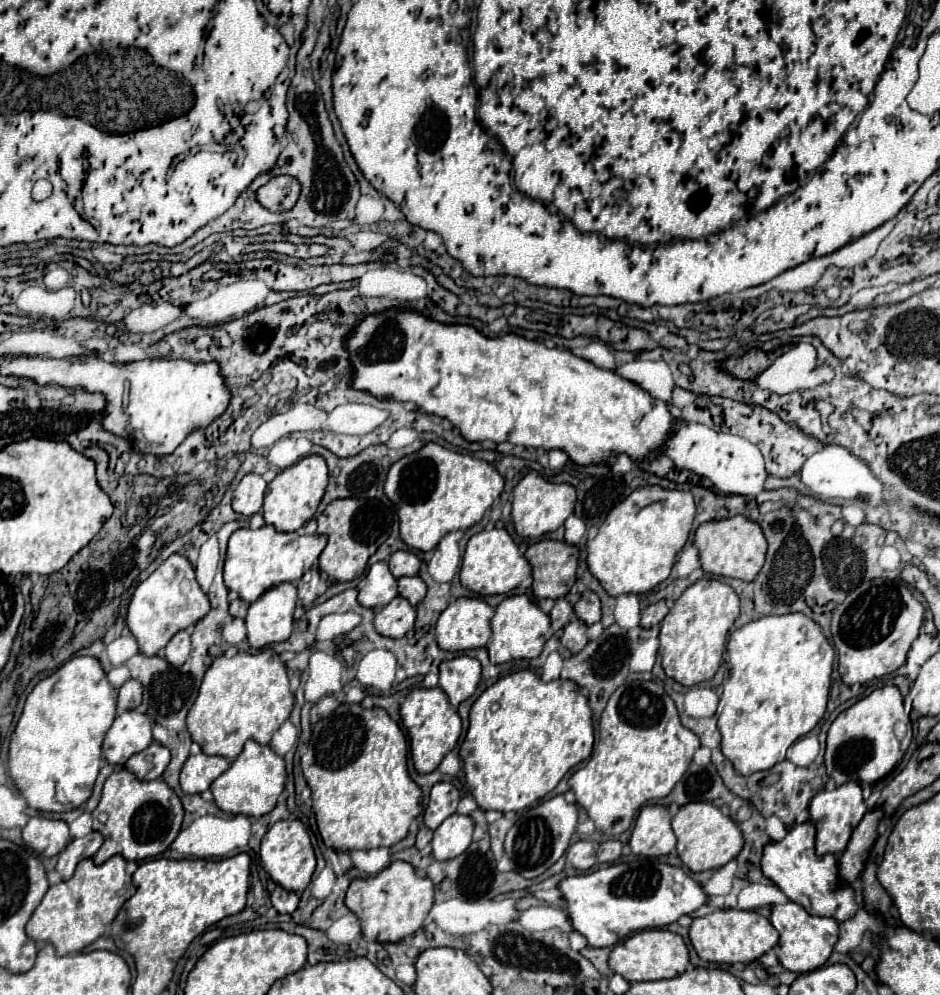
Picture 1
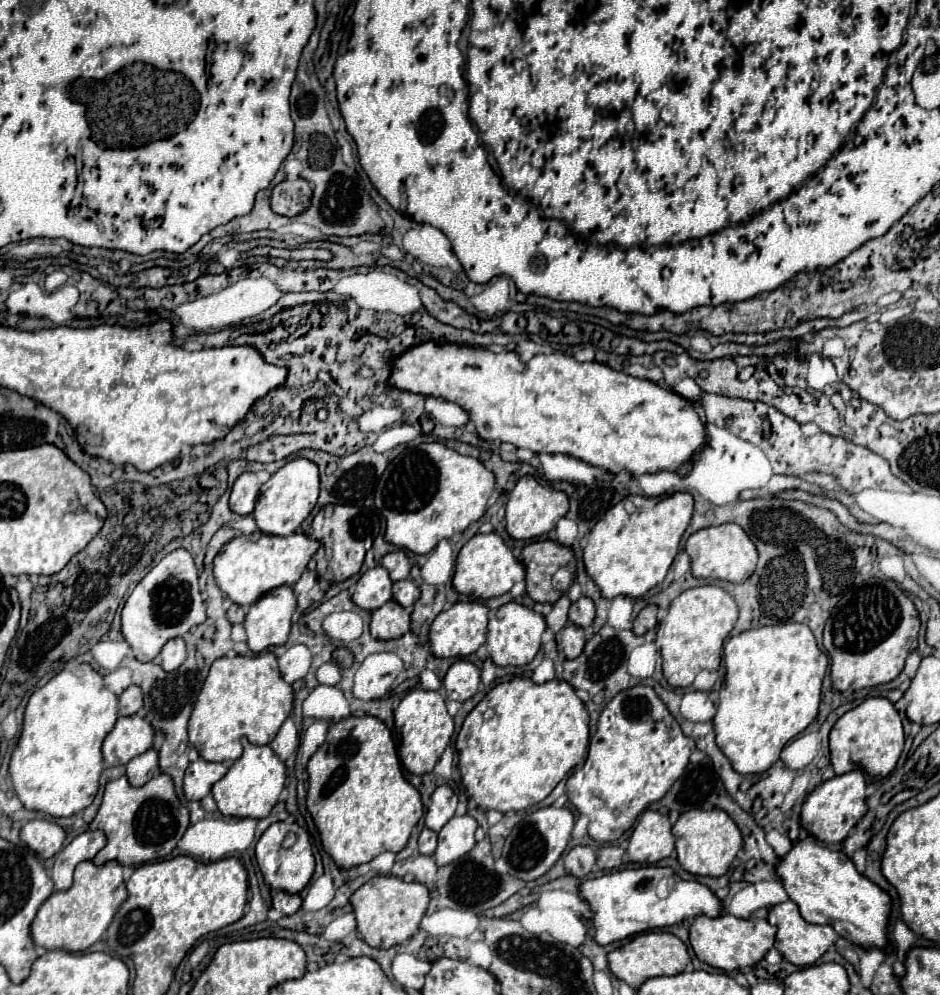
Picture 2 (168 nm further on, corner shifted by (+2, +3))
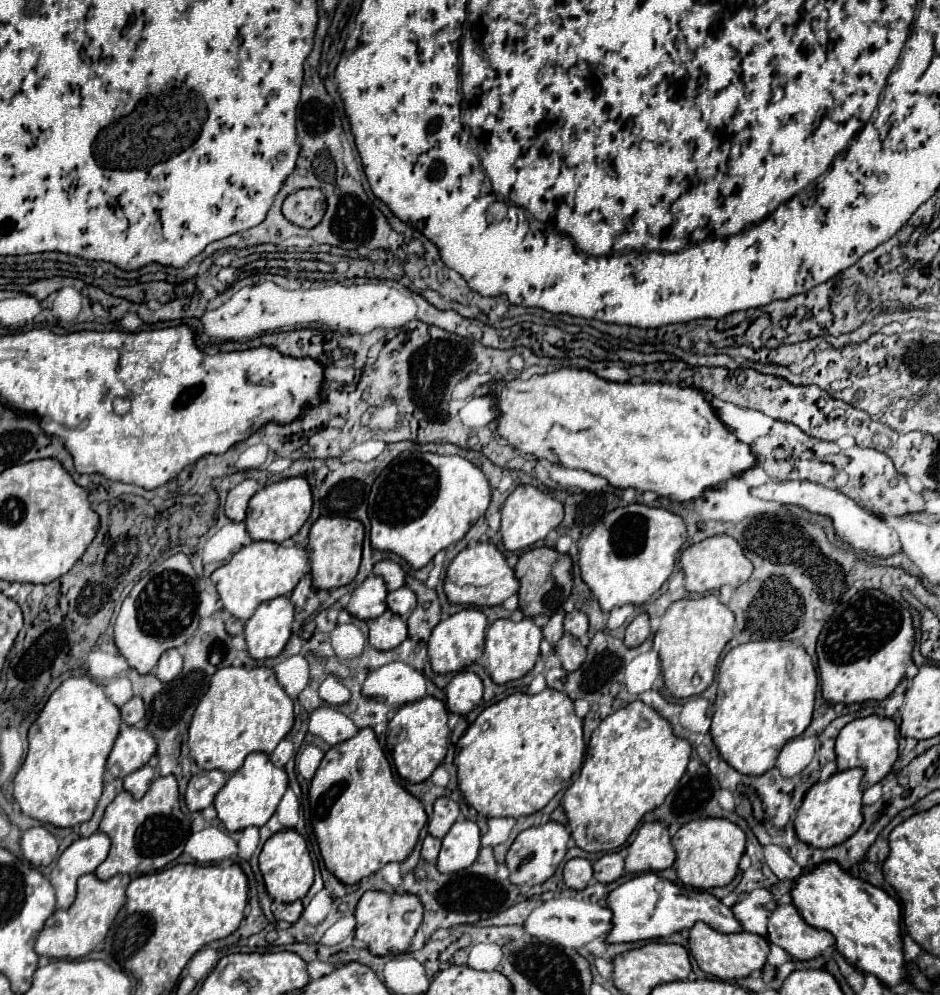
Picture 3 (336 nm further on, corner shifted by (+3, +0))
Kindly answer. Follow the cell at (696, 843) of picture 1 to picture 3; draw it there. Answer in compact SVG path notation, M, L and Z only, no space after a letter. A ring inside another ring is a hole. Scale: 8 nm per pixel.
M727 818L691 820L679 828L679 832L671 838L671 842L677 852L675 870L681 882L693 888L727 886L735 878L739 858L745 852L745 832Z

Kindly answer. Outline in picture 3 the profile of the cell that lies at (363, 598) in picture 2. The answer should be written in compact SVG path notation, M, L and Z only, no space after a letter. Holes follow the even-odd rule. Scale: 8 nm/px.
M369 576L351 594L347 610L359 620L373 620L387 610L387 588L381 576Z

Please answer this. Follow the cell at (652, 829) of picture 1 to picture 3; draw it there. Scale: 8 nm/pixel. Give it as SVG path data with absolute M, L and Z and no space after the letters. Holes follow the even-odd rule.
M645 822L627 850L626 872L659 872L675 862L671 836L661 822Z

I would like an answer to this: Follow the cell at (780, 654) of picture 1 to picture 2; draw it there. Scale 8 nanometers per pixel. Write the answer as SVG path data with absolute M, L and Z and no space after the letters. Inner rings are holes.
M778 623L778 625L770 625L770 627L760 627L760 629L750 629L744 631L736 637L732 637L723 649L723 666L726 667L726 675L724 683L720 689L720 705L718 705L718 713L714 717L714 731L716 731L716 743L722 749L722 753L732 761L732 767L736 769L736 773L762 773L766 769L770 769L778 759L780 759L780 751L782 747L798 733L802 733L818 715L818 705L820 705L820 689L822 689L822 679L826 675L828 669L828 657L818 649L816 639L812 635L812 631L806 625L800 623Z

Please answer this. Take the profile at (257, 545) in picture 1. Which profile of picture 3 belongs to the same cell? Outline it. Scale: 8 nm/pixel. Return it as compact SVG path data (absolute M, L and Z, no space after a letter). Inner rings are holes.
M261 540L251 542L249 546L243 546L239 552L235 552L227 564L219 566L211 574L211 580L219 592L223 608L239 620L249 620L261 602L275 596L289 596L299 578L307 572L307 562L309 552L305 548Z

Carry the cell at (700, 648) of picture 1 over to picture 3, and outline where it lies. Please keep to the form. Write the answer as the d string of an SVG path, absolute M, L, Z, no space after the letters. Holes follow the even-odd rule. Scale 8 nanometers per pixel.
M707 594L701 598L683 598L673 602L661 618L655 642L659 644L659 660L663 668L665 686L675 698L701 694L711 686L715 678L717 660L733 638L735 614L717 598L717 594Z

